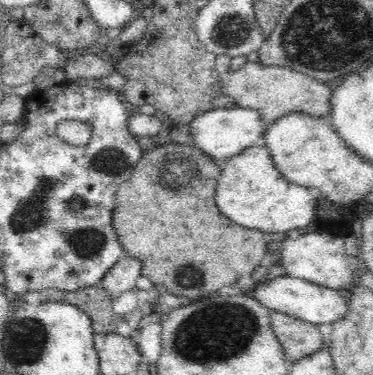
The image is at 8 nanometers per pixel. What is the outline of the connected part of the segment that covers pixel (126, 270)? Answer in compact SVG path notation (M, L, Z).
M122 256L104 274L97 286L105 289L111 298L117 298L123 292L136 290L139 276L141 276L141 262Z

